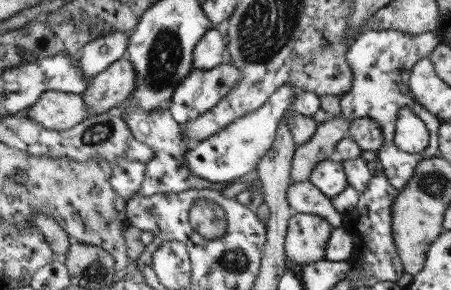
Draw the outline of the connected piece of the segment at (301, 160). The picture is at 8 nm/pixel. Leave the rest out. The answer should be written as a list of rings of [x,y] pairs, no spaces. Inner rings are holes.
[[[338,115],[316,124],[315,132],[307,142],[295,147],[290,164],[290,182],[308,180],[318,162],[333,157],[338,140],[347,136],[351,120]]]

